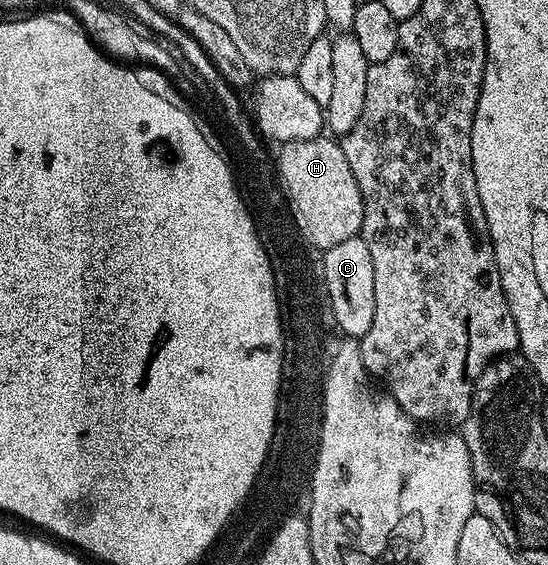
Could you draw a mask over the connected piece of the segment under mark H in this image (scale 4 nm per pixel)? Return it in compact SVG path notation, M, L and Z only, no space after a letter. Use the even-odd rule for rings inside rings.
M320 136L285 142L278 150L279 182L288 196L293 220L304 232L308 245L322 252L356 237L363 228L363 201L342 145L334 137Z

